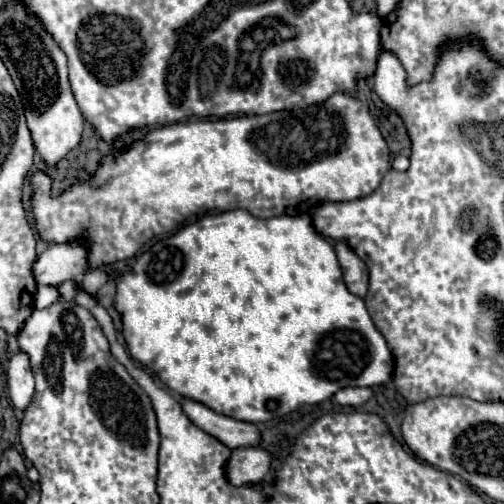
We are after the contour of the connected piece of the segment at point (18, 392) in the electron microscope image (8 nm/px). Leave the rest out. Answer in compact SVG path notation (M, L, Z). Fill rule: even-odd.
M19 350L17 354L11 356L9 368L7 368L7 386L9 386L9 396L15 408L25 410L33 398L35 392L35 380L33 380L33 370L29 364L29 356Z

